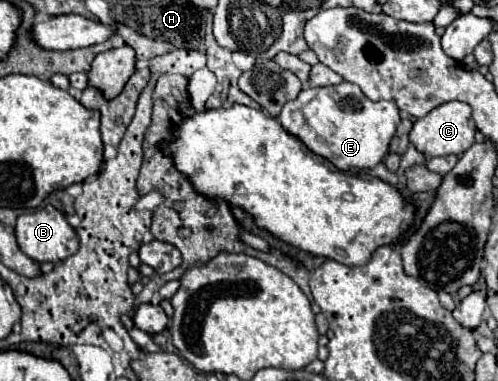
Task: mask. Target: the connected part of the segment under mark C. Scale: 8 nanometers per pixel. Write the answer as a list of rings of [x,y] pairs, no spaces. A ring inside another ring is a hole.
[[[462,101],[442,103],[434,107],[426,117],[416,119],[410,131],[410,143],[426,157],[440,157],[440,155],[450,155],[450,153],[462,155],[474,143],[474,133],[476,133],[476,125],[470,113],[472,109],[468,103],[462,103]]]

